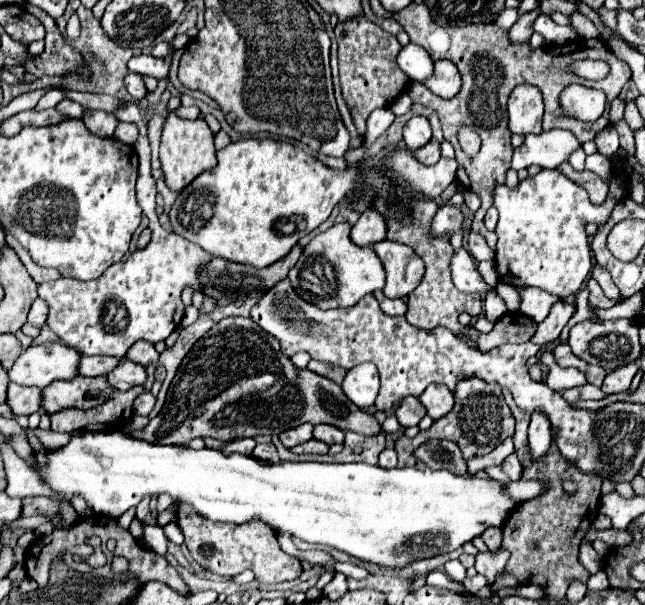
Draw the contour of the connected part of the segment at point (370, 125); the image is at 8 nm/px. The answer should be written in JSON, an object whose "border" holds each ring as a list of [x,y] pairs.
{"border":[[[382,108],[374,110],[367,120],[367,131],[365,138],[362,142],[363,148],[369,148],[369,146],[375,142],[393,122],[395,114],[391,112],[391,108]]]}

